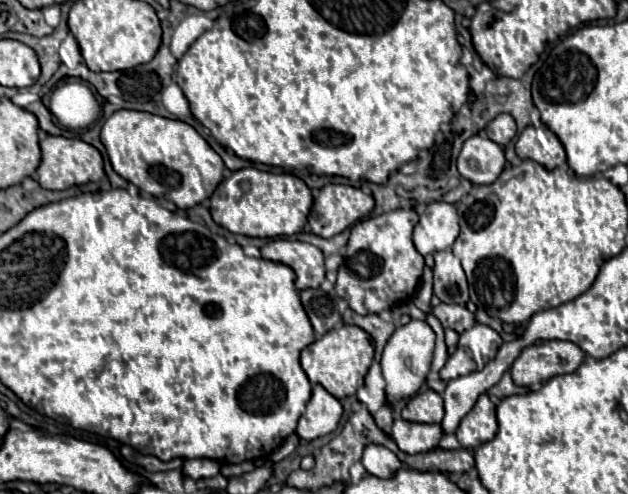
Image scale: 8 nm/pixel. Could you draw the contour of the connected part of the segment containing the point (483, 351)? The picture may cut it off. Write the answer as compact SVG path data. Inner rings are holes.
M474 323L472 329L468 329L460 335L458 344L470 347L478 369L482 369L496 355L498 347L502 345L502 339L492 327L482 325L482 323Z

